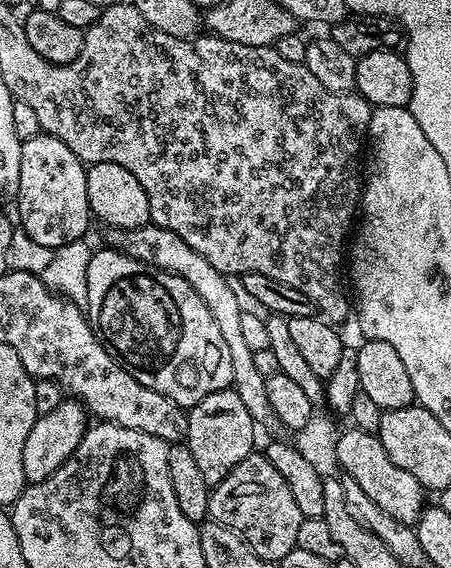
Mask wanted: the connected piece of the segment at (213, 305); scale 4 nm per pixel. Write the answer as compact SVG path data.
M151 222L145 228L106 228L104 234L106 234L105 243L115 252L122 252L140 262L182 276L184 282L188 282L188 286L192 286L192 290L196 290L196 294L200 294L200 298L204 298L212 318L216 321L216 327L220 329L220 335L228 346L228 354L232 358L232 387L234 392L240 394L244 406L248 406L248 414L252 414L255 425L262 426L262 424L270 423L273 425L276 417L268 402L266 377L260 374L260 370L256 370L254 352L248 350L242 336L240 318L244 311L244 305L238 301L238 296L240 297L239 289L235 285L234 289L230 285L233 283L228 277L220 270L216 270L216 266L212 266L212 262L208 262L208 258L196 254L196 250L192 250L192 246L188 246L188 242L184 242L184 238L172 234L172 230L162 228L159 224Z

